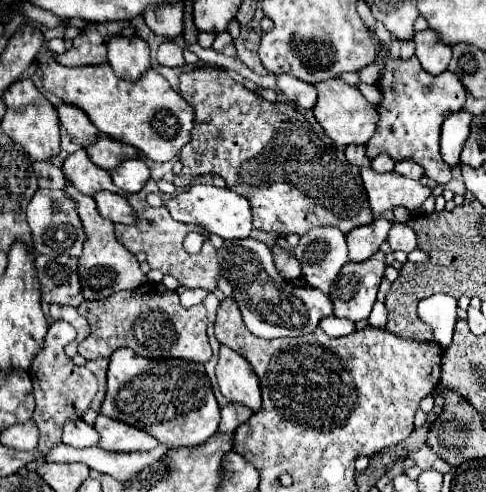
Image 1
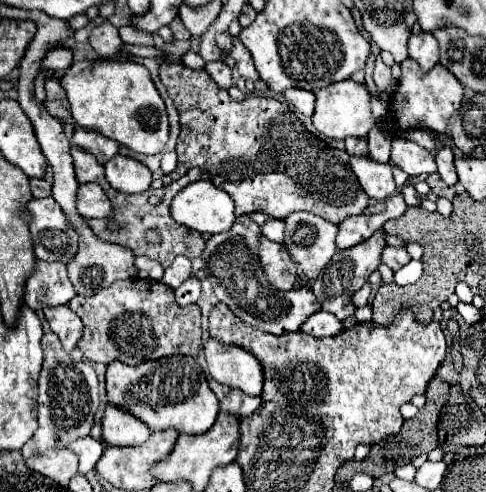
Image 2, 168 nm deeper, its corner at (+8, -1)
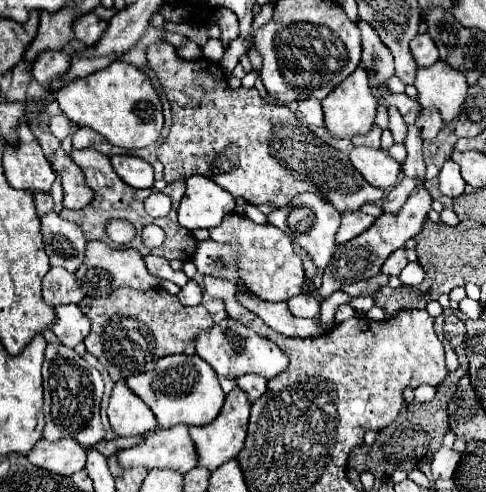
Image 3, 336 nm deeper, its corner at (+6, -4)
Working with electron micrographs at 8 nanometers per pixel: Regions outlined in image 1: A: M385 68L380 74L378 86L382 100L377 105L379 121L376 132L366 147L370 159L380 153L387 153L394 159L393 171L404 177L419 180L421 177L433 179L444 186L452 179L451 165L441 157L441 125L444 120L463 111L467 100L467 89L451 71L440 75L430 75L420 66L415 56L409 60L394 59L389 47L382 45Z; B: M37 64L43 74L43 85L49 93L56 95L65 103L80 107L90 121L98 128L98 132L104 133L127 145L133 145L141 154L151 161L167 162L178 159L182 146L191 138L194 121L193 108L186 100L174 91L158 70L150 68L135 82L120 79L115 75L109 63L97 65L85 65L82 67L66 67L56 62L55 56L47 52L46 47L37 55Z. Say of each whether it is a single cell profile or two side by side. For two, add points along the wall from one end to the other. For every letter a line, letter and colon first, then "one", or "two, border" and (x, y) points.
A: two, border (395, 162), (402, 158), (410, 157), (423, 168), (425, 175)
B: one

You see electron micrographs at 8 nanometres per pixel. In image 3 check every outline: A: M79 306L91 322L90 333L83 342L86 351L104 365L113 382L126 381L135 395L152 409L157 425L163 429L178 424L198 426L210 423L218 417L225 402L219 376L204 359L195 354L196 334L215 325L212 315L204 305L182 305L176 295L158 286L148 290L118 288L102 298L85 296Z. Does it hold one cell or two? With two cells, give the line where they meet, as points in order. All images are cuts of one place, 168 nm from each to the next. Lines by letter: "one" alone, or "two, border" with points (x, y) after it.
A: two, border (194, 354), (174, 353), (162, 356), (149, 370), (130, 375), (125, 380)

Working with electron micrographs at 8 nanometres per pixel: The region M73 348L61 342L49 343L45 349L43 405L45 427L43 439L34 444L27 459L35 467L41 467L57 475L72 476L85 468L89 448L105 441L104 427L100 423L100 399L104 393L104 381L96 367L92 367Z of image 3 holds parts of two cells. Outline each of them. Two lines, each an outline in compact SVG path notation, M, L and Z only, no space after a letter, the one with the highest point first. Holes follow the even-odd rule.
M61 342L46 346L44 365L41 368L44 377L43 438L50 441L72 438L86 448L93 448L105 441L105 430L100 423L100 399L104 393L104 381L100 371L80 356L73 348L65 347Z
M72 438L50 441L40 439L27 453L27 459L35 467L41 467L57 475L72 476L85 468L89 448Z

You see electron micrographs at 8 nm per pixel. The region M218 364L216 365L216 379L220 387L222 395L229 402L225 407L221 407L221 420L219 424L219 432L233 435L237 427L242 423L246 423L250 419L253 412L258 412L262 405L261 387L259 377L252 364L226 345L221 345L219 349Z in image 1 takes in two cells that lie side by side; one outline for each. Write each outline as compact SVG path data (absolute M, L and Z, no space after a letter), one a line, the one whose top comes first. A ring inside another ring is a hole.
M226 345L219 349L216 379L222 395L228 402L238 402L258 412L262 405L259 377L252 364Z
M229 402L225 407L221 407L221 420L219 424L219 432L233 435L237 427L242 423L246 423L250 419L253 412L244 404L238 402Z

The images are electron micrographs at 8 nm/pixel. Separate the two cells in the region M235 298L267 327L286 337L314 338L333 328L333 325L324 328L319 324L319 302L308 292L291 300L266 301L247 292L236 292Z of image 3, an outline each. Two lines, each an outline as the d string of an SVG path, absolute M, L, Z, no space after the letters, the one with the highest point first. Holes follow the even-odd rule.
M236 292L235 298L245 309L258 315L267 327L286 337L314 338L333 328L333 325L322 327L318 317L309 319L292 315L287 300L266 301L247 292Z
M302 292L301 295L294 296L287 302L289 303L290 313L296 317L314 319L319 315L319 302L308 292Z

